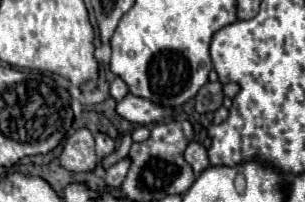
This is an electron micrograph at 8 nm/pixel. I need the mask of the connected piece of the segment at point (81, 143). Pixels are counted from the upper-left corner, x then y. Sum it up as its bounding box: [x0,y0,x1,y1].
[59,129,97,171]

